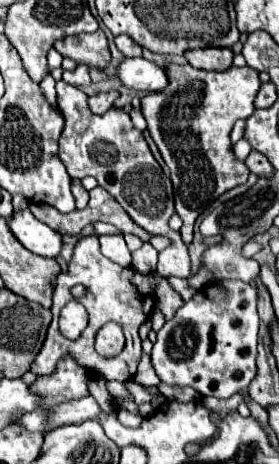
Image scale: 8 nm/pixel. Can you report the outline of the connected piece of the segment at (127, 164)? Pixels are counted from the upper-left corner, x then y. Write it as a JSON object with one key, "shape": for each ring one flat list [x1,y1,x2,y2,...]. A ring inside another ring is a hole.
{"shape":[[58,84,58,108,66,120,60,136,60,158,68,166,72,178,82,180,84,176,94,176,104,190,108,190,128,216,150,234,160,234,170,238,170,246,158,254,158,272,166,276,188,278,190,258,180,232,168,228,168,220,174,214,174,192,170,178,162,172,160,164,152,156,148,142,142,132,138,132,130,116,118,108,110,108,106,114,96,116,86,104,88,96,70,84]]}

